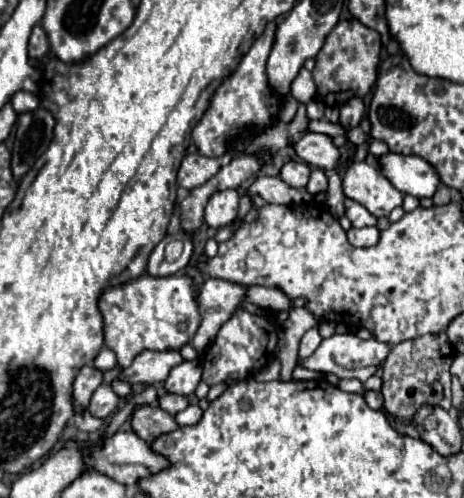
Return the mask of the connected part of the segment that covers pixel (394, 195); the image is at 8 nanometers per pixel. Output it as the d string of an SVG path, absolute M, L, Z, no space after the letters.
M366 160L354 162L354 164L346 170L342 184L344 184L344 194L346 194L348 198L360 202L362 206L366 206L376 218L388 216L396 206L402 206L404 194L398 192L398 190L380 174L380 170L378 170L372 162L366 162Z

